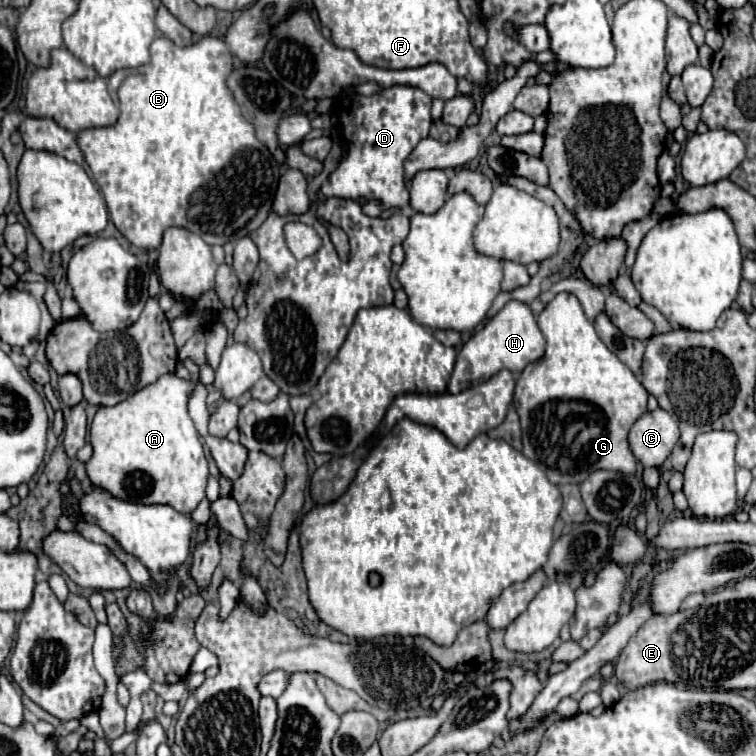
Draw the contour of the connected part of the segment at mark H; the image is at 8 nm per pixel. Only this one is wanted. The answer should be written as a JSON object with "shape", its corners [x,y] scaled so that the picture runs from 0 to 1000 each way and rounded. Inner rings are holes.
{"shape":[[[675,397],[653,421],[646,423],[640,437],[630,439],[614,455],[614,460],[608,463],[608,468],[603,474],[601,495],[593,508],[593,519],[606,521],[614,513],[614,508],[622,508],[624,503],[630,503],[630,508],[640,505],[648,497],[659,495],[664,487],[669,487],[675,492],[690,492],[698,481],[717,474],[720,458],[722,458],[722,450],[706,423],[704,410],[690,399]]]}

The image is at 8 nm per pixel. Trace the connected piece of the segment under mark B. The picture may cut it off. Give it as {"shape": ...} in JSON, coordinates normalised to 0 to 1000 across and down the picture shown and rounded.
{"shape":[[[212,48],[201,56],[201,79],[198,85],[193,87],[185,87],[180,93],[172,93],[167,98],[167,103],[159,108],[159,116],[156,116],[156,135],[159,135],[159,156],[151,167],[140,167],[140,169],[119,169],[119,172],[108,172],[106,177],[101,177],[101,185],[103,185],[103,193],[106,198],[111,201],[111,209],[114,214],[119,217],[119,225],[122,225],[122,235],[127,238],[132,254],[138,257],[140,262],[140,270],[143,270],[143,280],[148,286],[148,294],[151,299],[183,328],[190,328],[190,331],[206,331],[214,320],[214,310],[220,302],[225,299],[238,299],[238,302],[246,302],[257,310],[262,310],[272,323],[283,325],[283,323],[291,323],[296,325],[299,320],[307,320],[312,323],[315,315],[323,315],[323,312],[331,312],[357,283],[360,278],[360,267],[362,267],[362,257],[365,257],[365,246],[368,246],[368,235],[370,235],[370,222],[368,222],[368,214],[362,212],[362,206],[352,198],[349,190],[344,190],[344,185],[339,183],[339,175],[336,175],[336,167],[320,153],[317,148],[317,140],[312,138],[310,132],[310,124],[307,119],[302,116],[299,106],[302,106],[302,98],[304,93],[310,90],[307,87],[307,71],[299,61],[299,56],[294,50],[286,50],[286,48],[267,48],[265,53],[254,56],[251,61],[233,61],[230,56],[225,56],[225,50],[220,48]]]}

